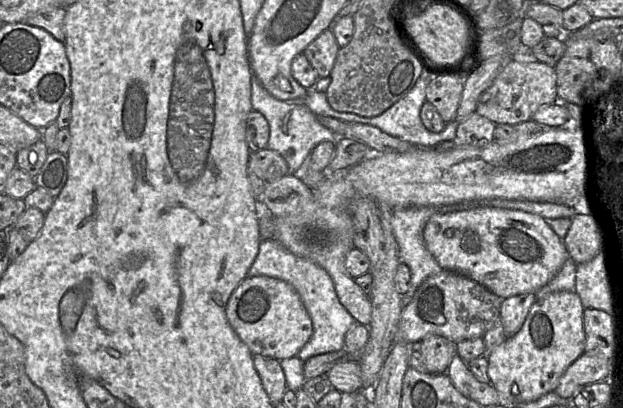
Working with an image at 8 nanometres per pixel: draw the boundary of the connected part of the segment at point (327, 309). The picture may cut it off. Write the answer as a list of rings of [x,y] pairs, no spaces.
[[[268,239],[261,241],[258,255],[248,271],[247,277],[255,276],[283,280],[292,285],[300,295],[313,323],[313,334],[310,340],[297,354],[302,361],[344,348],[346,334],[358,322],[341,304],[334,282],[325,269],[311,260],[295,255],[278,241]]]

